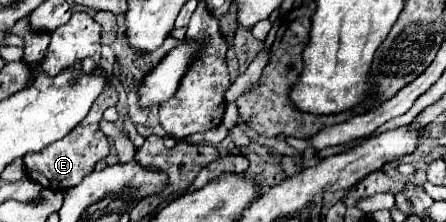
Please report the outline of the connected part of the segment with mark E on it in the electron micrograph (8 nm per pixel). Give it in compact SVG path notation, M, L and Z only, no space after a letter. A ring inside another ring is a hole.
M97 65L93 69L93 75L105 75L107 84L97 101L93 103L93 107L87 113L87 117L83 119L83 123L79 123L79 127L75 127L71 133L67 133L63 139L59 139L59 143L51 143L51 147L45 147L43 151L39 151L35 155L25 155L23 157L27 175L33 181L37 181L39 185L43 185L43 187L51 187L55 191L65 191L65 189L71 189L71 187L79 185L81 179L95 169L95 163L99 159L105 159L109 155L109 151L111 151L111 145L109 145L107 137L103 135L99 123L101 123L103 111L107 107L116 106L118 94L113 83L111 83L111 75L101 65Z

